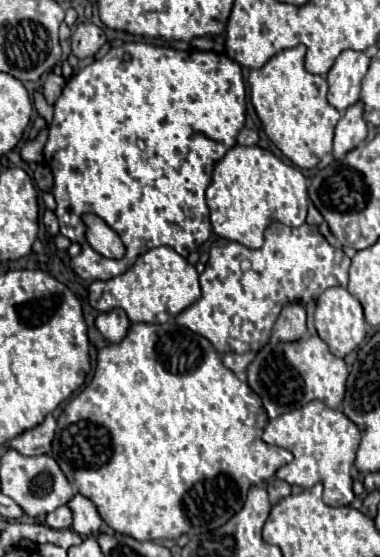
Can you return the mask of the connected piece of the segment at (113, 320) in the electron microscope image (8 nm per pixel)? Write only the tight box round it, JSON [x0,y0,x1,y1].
[95,308,131,342]

